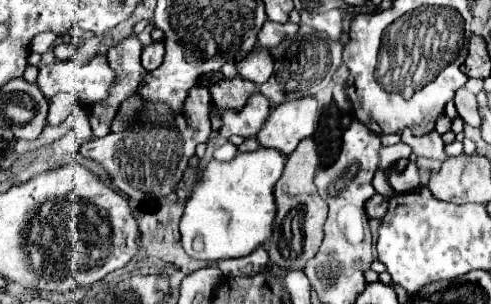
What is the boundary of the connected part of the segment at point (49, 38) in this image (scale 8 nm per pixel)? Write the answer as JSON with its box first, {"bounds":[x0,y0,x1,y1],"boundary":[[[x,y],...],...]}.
{"bounds":[31,32,57,54],"boundary":[[[43,32],[43,34],[39,34],[39,36],[33,38],[33,42],[31,42],[31,50],[43,54],[43,52],[47,52],[49,48],[53,48],[55,40],[57,40],[57,36],[55,36],[53,32]]]}

